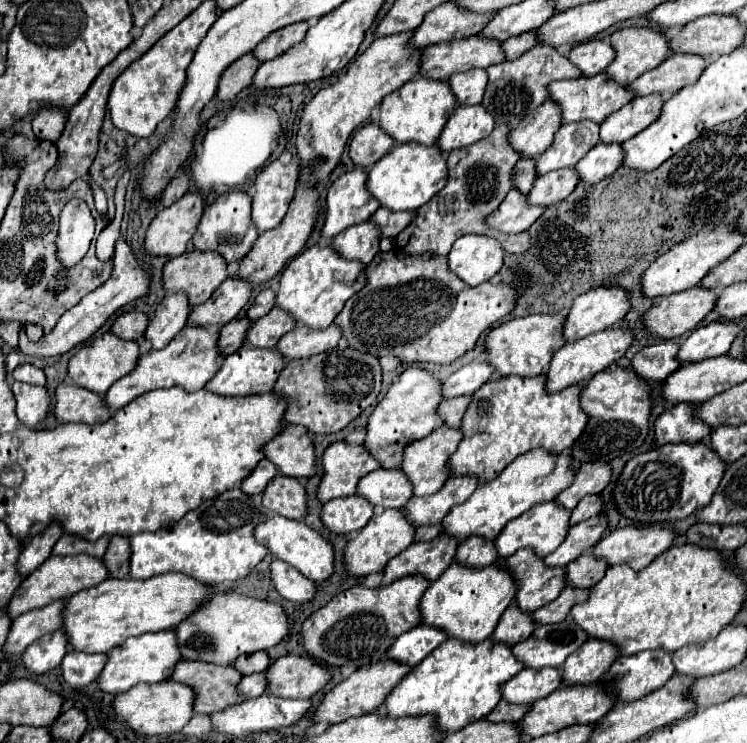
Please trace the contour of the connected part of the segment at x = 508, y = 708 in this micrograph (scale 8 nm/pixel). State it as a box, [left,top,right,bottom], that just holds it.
[485,699,531,723]

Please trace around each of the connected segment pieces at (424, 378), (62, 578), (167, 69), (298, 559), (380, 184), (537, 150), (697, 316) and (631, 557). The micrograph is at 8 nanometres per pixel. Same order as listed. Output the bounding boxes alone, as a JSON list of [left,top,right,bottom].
[[365,367,443,469],[9,555,109,619],[107,1,215,137],[255,517,335,583],[367,143,447,211],[509,101,561,159],[643,287,719,337],[595,527,677,571]]

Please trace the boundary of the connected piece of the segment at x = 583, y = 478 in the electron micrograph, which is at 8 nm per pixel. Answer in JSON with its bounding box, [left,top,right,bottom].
[555,463,611,509]

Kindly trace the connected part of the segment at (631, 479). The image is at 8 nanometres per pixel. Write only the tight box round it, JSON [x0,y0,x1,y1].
[613,443,725,525]

